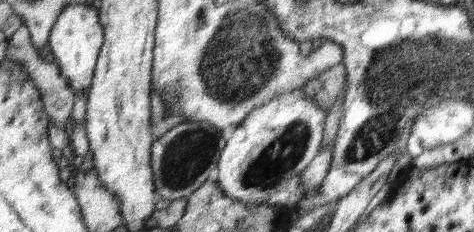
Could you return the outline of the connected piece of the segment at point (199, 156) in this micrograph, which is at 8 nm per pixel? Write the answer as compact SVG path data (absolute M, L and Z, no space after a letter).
M187 121L164 135L160 134L152 153L158 196L177 200L194 195L211 177L216 176L229 138L228 131L208 121Z

